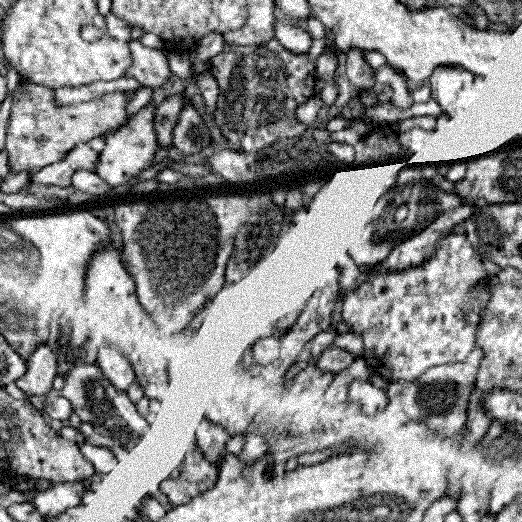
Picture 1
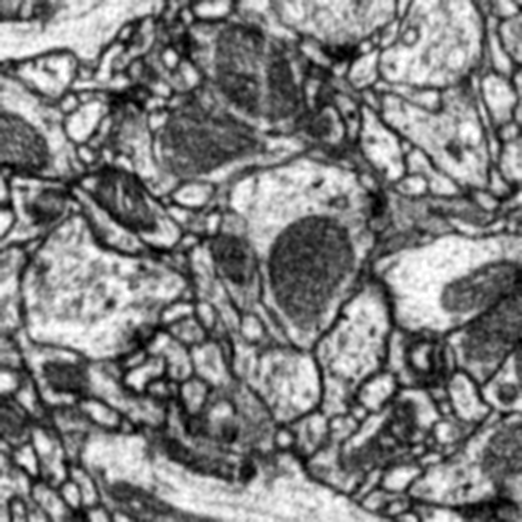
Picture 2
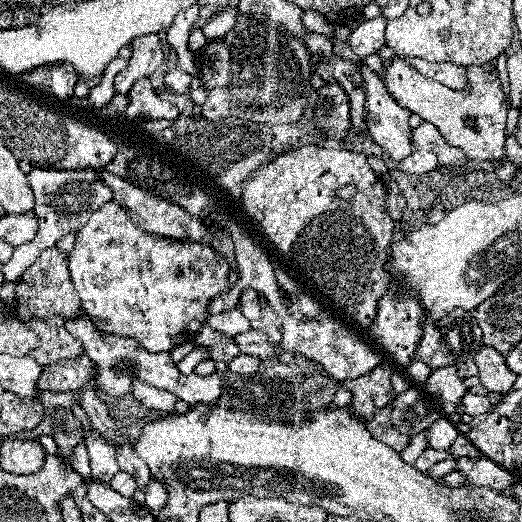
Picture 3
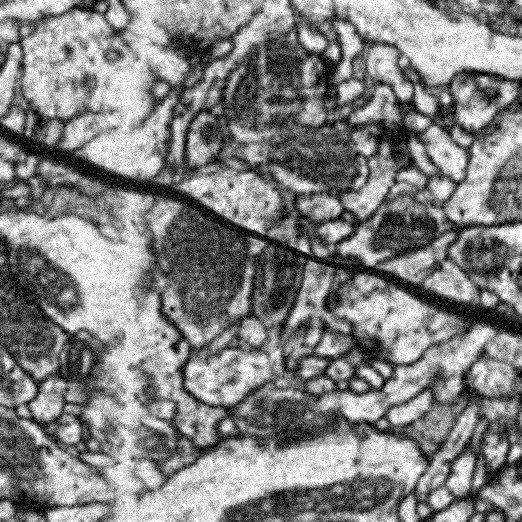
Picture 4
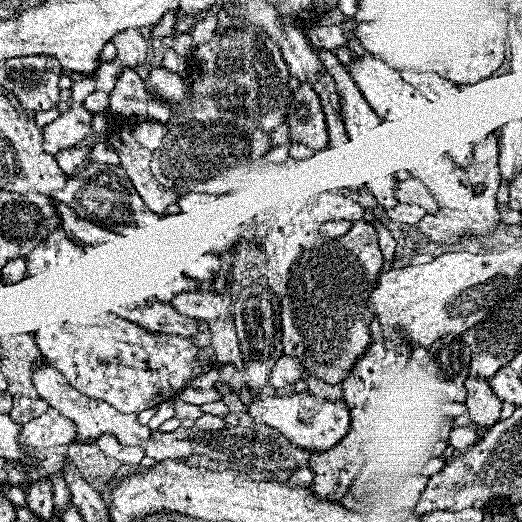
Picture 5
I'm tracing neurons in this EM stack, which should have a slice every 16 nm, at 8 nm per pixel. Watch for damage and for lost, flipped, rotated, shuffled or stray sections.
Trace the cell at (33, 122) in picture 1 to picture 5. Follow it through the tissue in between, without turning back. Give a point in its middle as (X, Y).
(467, 211)

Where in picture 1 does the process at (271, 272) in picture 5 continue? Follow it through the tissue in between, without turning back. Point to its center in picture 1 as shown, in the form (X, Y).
(179, 242)

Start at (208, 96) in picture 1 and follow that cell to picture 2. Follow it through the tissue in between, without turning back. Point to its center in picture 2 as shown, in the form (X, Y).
(312, 85)

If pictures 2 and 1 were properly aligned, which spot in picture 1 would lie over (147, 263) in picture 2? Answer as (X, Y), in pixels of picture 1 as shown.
(379, 284)

